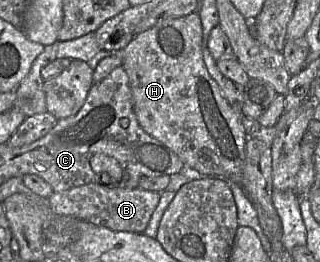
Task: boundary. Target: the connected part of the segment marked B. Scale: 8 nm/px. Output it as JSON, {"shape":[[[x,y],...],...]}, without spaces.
{"shape":[[[86,184],[53,192],[48,198],[55,215],[63,215],[109,228],[113,231],[143,233],[160,199],[160,193],[141,189],[111,188],[102,184]]]}

